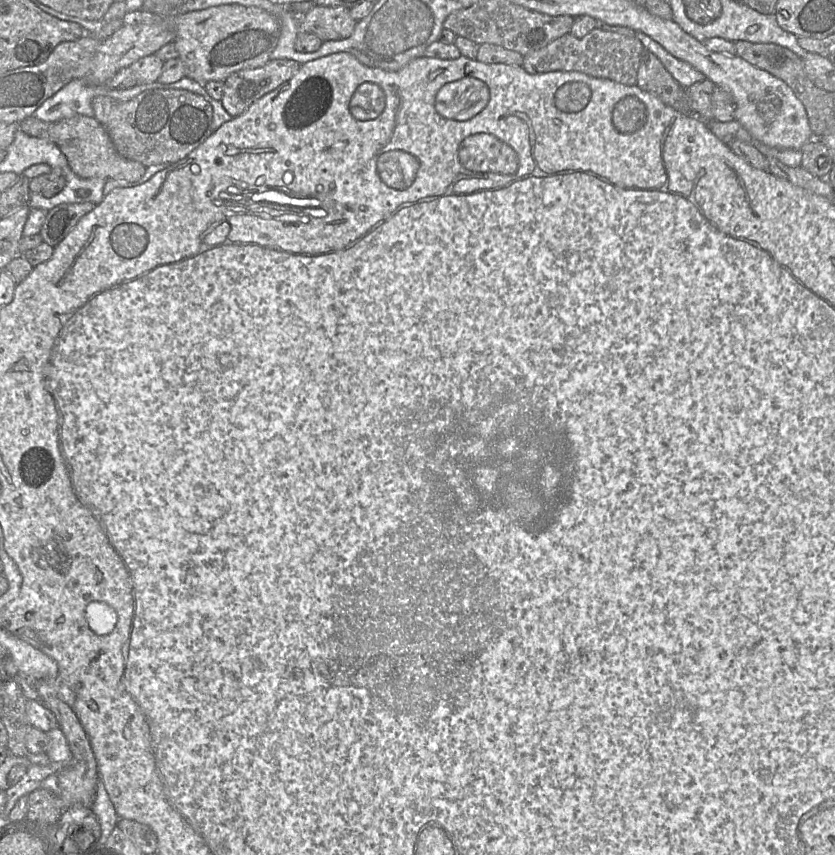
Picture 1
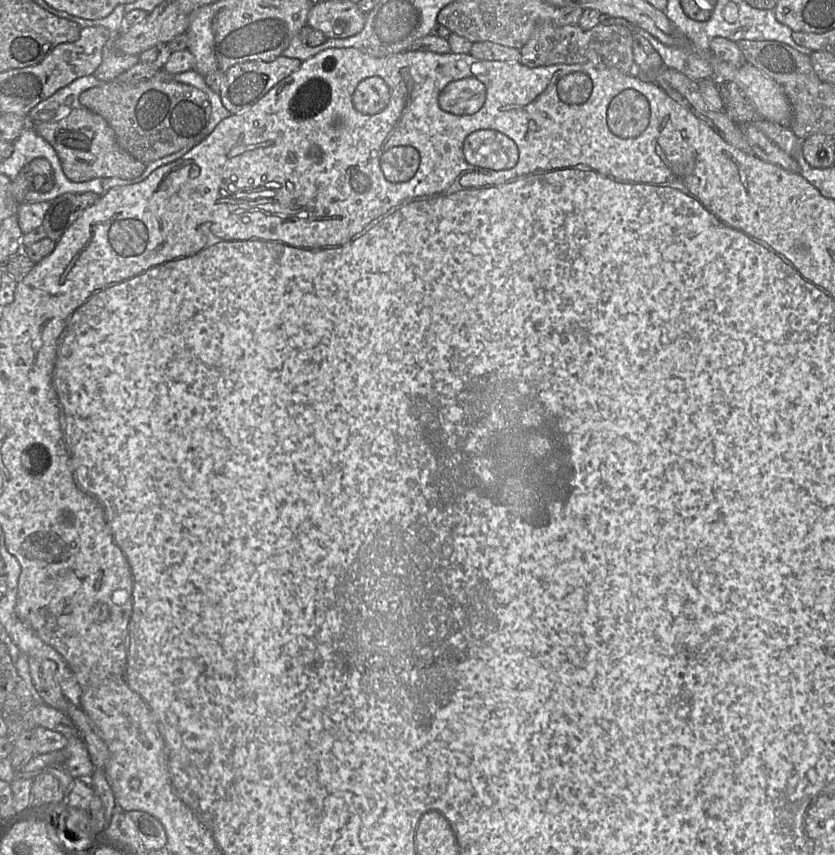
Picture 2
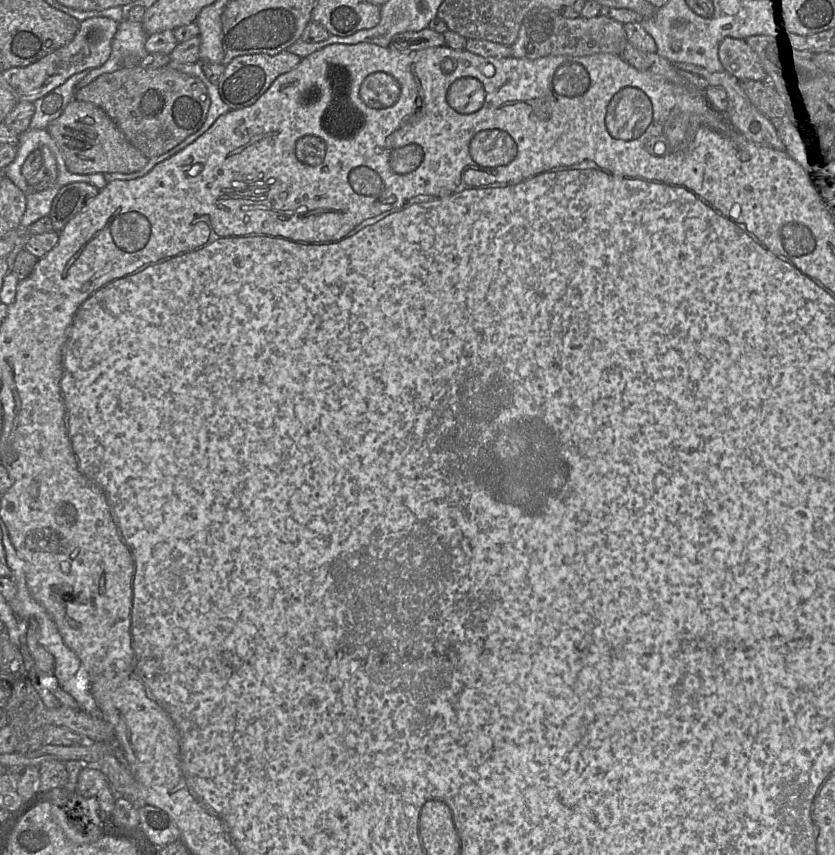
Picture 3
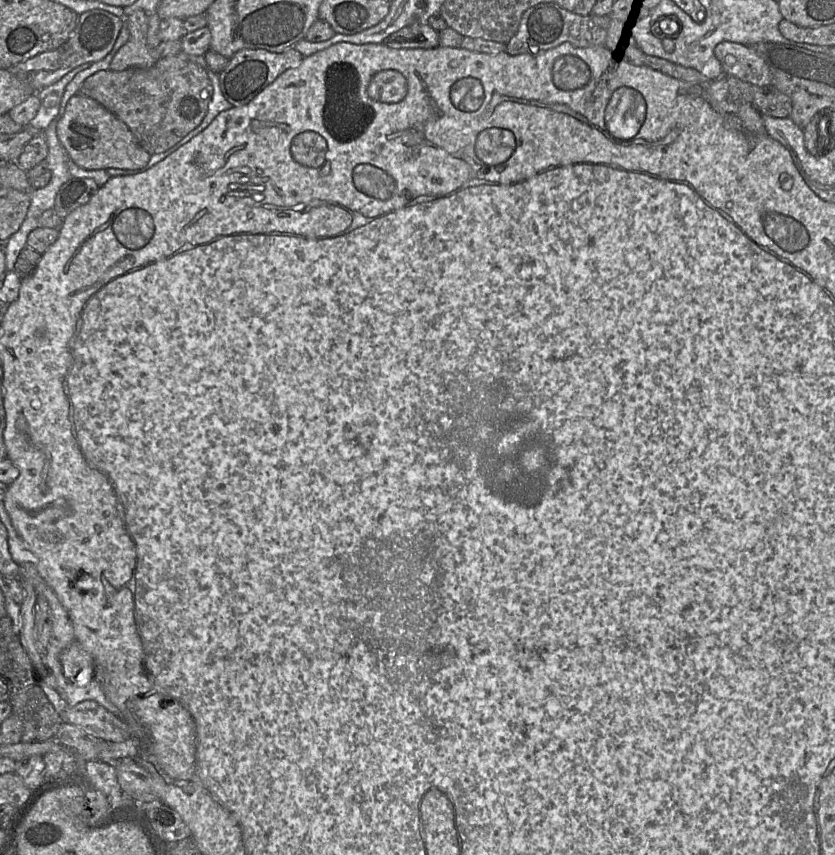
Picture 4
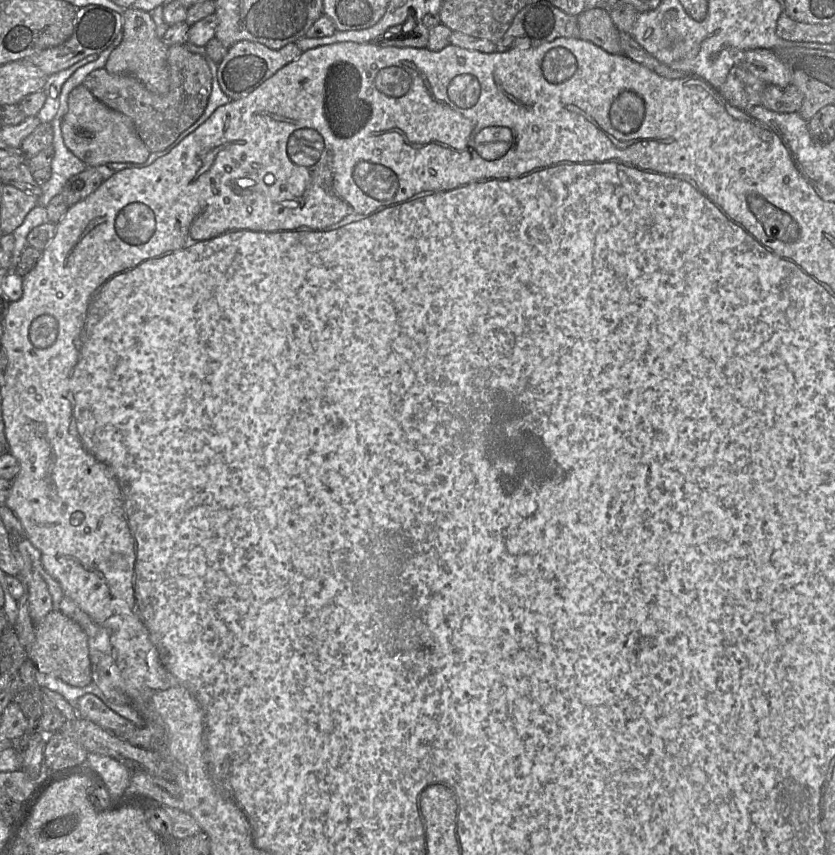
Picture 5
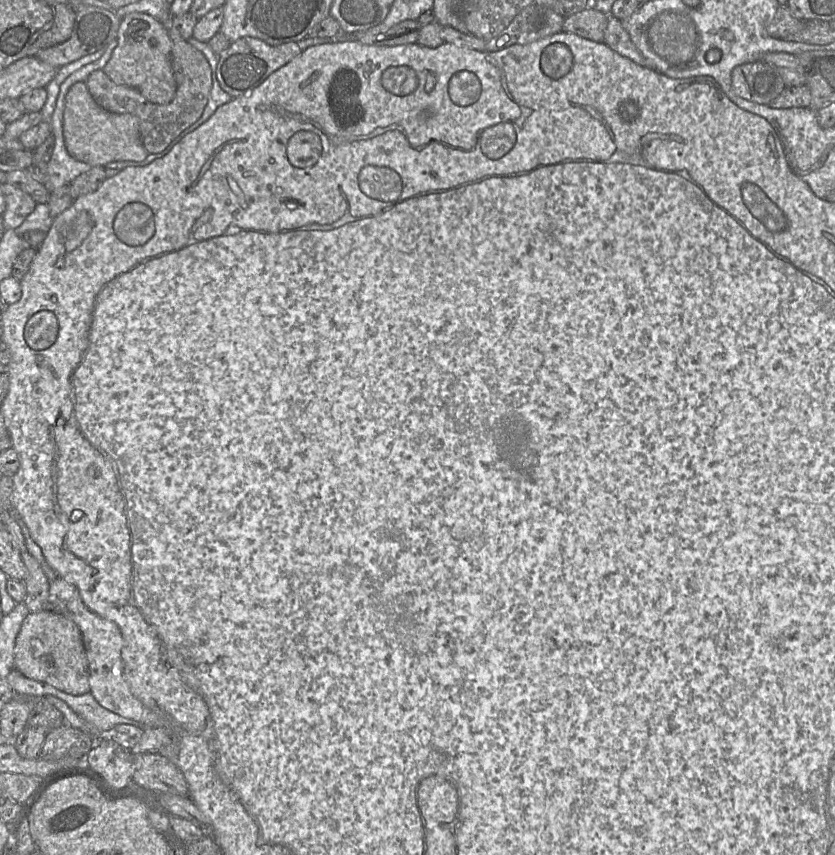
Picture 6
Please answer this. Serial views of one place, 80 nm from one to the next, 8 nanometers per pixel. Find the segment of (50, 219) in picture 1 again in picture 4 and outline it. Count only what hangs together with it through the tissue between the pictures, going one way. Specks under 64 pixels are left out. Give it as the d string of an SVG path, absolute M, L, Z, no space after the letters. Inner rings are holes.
M71 177L59 189L53 209L61 220L71 212L89 202L99 185L92 178Z

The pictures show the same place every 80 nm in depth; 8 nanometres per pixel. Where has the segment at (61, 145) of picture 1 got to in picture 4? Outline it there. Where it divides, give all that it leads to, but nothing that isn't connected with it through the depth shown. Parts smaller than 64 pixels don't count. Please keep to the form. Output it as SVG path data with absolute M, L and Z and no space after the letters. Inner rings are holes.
M77 93L73 95L58 121L56 132L69 158L85 170L140 169L150 160L128 126L96 100Z

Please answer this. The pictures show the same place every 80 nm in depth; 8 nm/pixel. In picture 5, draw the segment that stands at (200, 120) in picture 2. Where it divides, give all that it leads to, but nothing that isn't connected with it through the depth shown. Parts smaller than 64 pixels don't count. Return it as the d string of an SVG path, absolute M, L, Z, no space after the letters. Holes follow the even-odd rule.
M187 45L169 47L167 64L170 89L166 95L151 92L132 75L111 74L104 68L90 72L83 82L101 103L132 119L139 137L150 152L166 149L192 126L204 112L212 91L212 75L207 62L201 55L191 52Z

